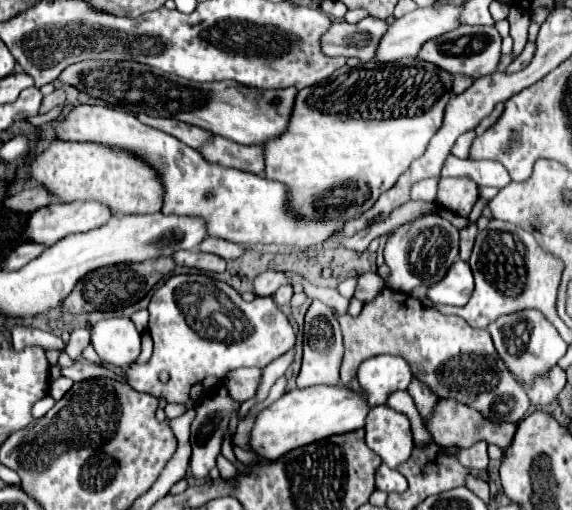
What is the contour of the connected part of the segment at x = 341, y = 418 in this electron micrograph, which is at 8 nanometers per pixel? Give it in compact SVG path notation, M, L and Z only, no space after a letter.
M310 386L310 388L296 388L286 392L282 398L266 406L260 416L256 418L256 424L252 428L252 450L258 456L266 456L268 460L280 458L282 454L306 446L310 442L352 432L358 428L364 428L366 416L368 416L368 400L364 394L354 392L346 386Z

